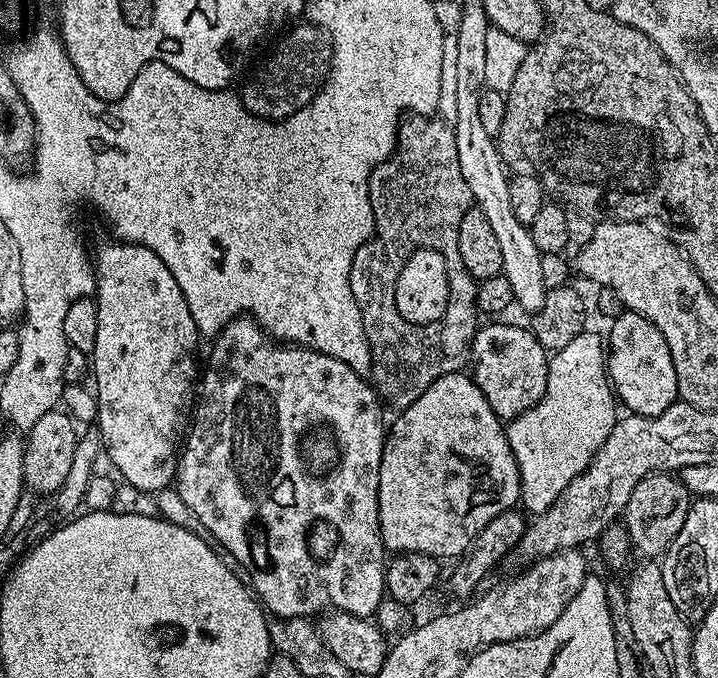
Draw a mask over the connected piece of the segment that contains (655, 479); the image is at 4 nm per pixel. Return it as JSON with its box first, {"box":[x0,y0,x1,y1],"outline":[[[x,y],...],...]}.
{"box":[622,472,693,558],"outline":[[[651,472],[638,486],[634,486],[634,494],[630,494],[630,502],[626,502],[622,513],[622,524],[628,529],[631,547],[641,557],[656,558],[668,551],[668,547],[678,538],[678,530],[682,530],[682,522],[686,522],[686,514],[693,502],[693,495],[688,492],[679,475],[666,472]]]}

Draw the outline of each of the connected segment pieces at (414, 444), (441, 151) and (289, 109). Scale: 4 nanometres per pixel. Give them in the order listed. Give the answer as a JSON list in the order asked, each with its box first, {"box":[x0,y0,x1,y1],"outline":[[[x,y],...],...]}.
[{"box":[378,370,522,558],"outline":[[[464,370],[450,372],[444,377],[438,378],[432,385],[426,387],[426,392],[420,398],[411,402],[410,406],[406,406],[404,411],[401,411],[396,418],[397,420],[393,424],[391,421],[384,437],[382,462],[378,470],[378,522],[380,523],[380,537],[384,547],[392,554],[416,552],[437,558],[456,555],[456,557],[459,557],[468,551],[468,547],[472,545],[472,540],[483,530],[486,522],[490,522],[490,518],[494,518],[498,514],[505,512],[507,508],[513,507],[517,503],[515,500],[522,495],[520,471],[516,465],[514,454],[510,450],[505,425],[500,417],[494,414],[490,402],[486,402],[486,398],[482,394],[480,387],[477,386],[476,381]]]},{"box":[368,115,474,252],"outline":[[[409,115],[401,119],[398,133],[398,147],[387,160],[376,166],[368,179],[370,206],[384,208],[388,216],[380,216],[388,228],[377,228],[388,238],[410,238],[413,249],[429,248],[432,252],[440,252],[443,248],[455,249],[458,242],[459,226],[474,201],[470,194],[470,186],[466,186],[466,178],[462,178],[462,166],[458,166],[458,142],[456,133],[445,121],[439,118]]]},{"box":[240,22,331,122],"outline":[[[307,22],[300,23],[282,34],[285,35],[274,50],[243,86],[240,99],[248,113],[280,122],[295,115],[296,110],[308,105],[319,92],[331,65],[331,41],[323,29]]]}]

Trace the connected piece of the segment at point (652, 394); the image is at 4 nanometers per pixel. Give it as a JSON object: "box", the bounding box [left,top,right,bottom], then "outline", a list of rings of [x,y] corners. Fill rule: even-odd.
{"box":[606,310,678,417],"outline":[[[625,310],[619,317],[611,321],[612,333],[606,336],[606,367],[612,391],[619,403],[624,404],[629,413],[637,416],[654,417],[662,414],[672,404],[677,403],[678,378],[674,374],[674,358],[670,358],[670,346],[666,346],[666,338],[646,318],[637,312]]]}

